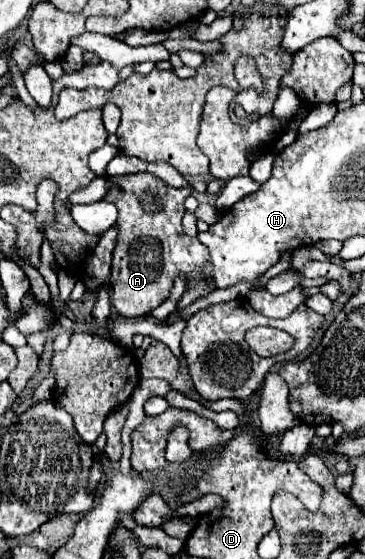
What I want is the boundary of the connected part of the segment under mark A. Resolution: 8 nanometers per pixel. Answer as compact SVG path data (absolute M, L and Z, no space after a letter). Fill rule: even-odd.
M137 172L137 174L123 174L123 176L107 176L109 188L103 200L113 202L119 210L119 218L115 222L115 228L119 230L115 250L113 250L113 266L111 266L111 302L116 310L129 319L141 318L149 315L149 310L163 304L173 288L173 280L177 276L191 276L201 266L201 286L189 286L179 298L177 308L185 308L197 298L207 296L211 290L215 290L213 278L211 278L211 260L205 246L183 232L181 218L185 214L185 198L193 194L191 188L169 188L163 184L161 178ZM143 188L151 188L161 204L163 210L157 214L143 212L139 204L139 194Z

